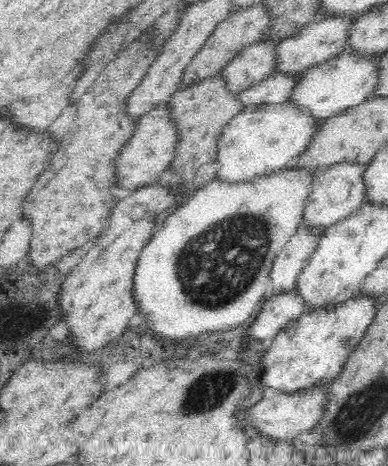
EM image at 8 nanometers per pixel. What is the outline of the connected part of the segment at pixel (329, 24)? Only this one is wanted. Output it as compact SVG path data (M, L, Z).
M353 17L323 18L305 24L299 31L283 38L277 45L274 57L274 73L287 73L300 75L304 70L315 67L320 63L329 61L345 52L348 29Z

